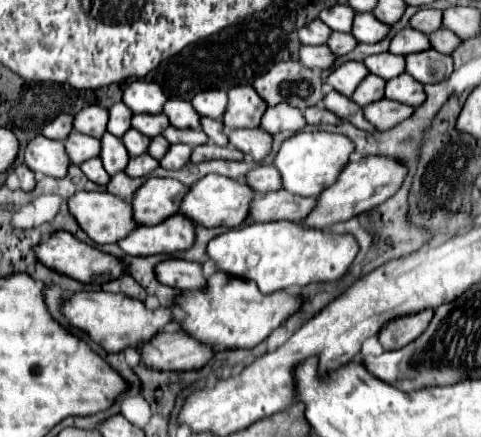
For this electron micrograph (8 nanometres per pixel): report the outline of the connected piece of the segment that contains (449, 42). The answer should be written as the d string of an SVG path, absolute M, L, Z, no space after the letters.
M446 28L436 30L436 32L430 34L428 38L430 38L430 46L432 46L434 50L440 50L442 54L450 54L450 52L460 44L460 38L458 38L454 32L446 30Z

